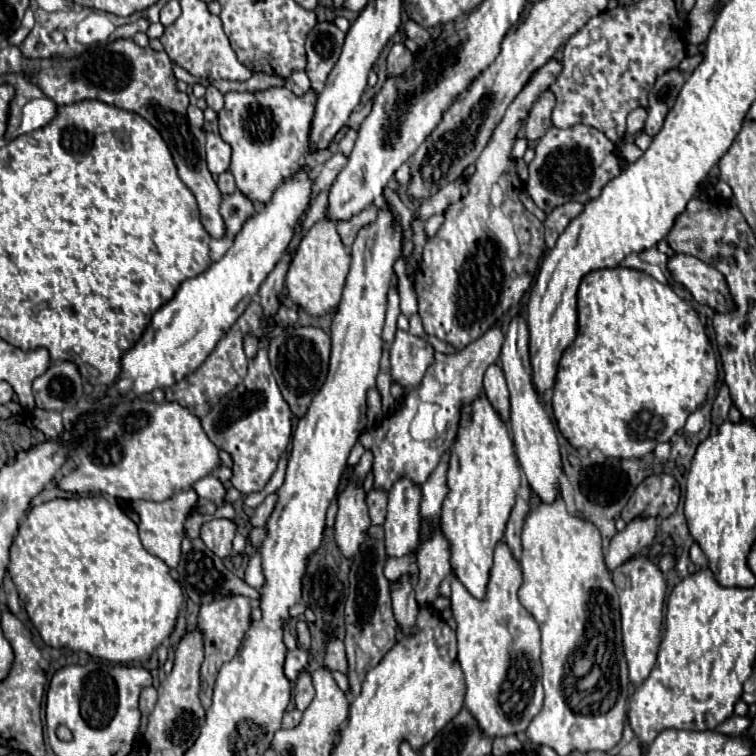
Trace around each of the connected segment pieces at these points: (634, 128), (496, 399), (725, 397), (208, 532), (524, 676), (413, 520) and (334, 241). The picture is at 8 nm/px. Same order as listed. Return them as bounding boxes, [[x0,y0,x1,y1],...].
[[627,108,647,136],[483,364,509,420],[713,384,731,426],[201,518,237,558],[449,540,543,738],[385,478,421,556],[285,218,351,316]]

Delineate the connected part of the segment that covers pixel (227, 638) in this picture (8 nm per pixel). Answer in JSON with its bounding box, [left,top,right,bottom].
[199,596,253,708]

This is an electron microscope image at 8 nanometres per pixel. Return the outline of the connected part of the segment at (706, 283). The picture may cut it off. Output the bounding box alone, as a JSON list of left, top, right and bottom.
[667,254,733,312]

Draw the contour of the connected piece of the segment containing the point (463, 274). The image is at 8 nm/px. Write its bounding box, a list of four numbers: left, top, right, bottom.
[414,58,561,348]

